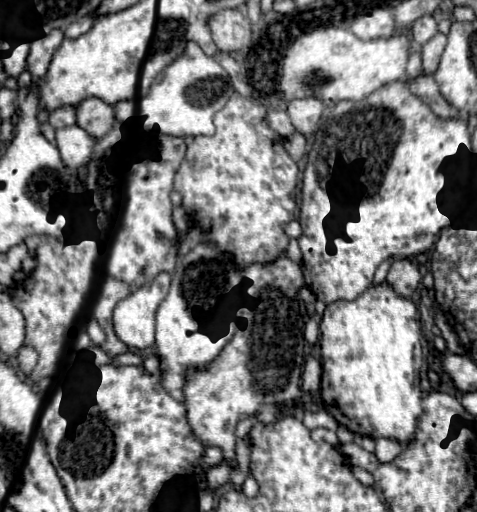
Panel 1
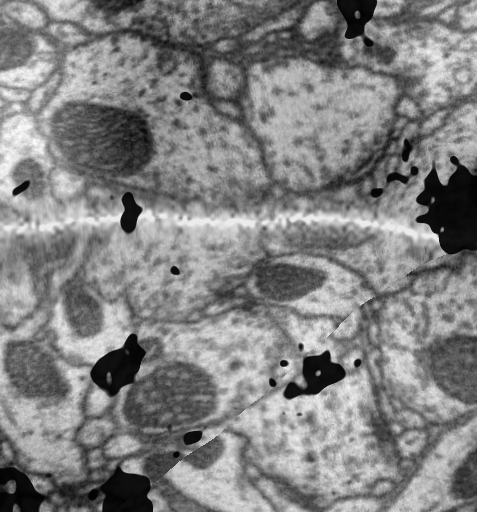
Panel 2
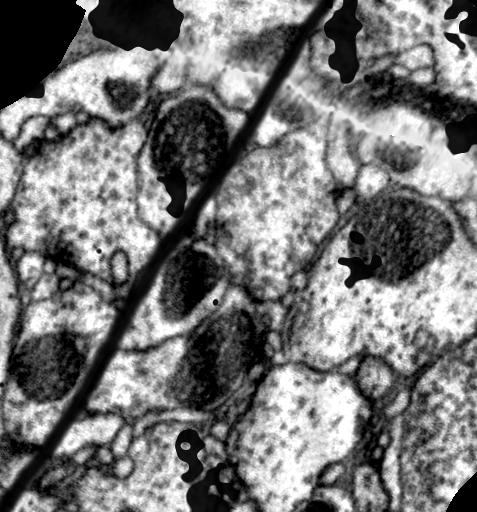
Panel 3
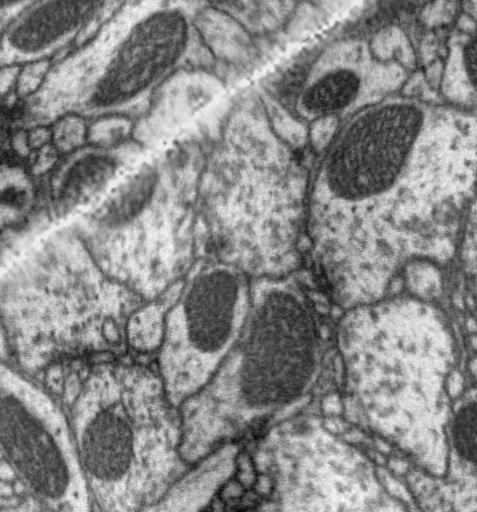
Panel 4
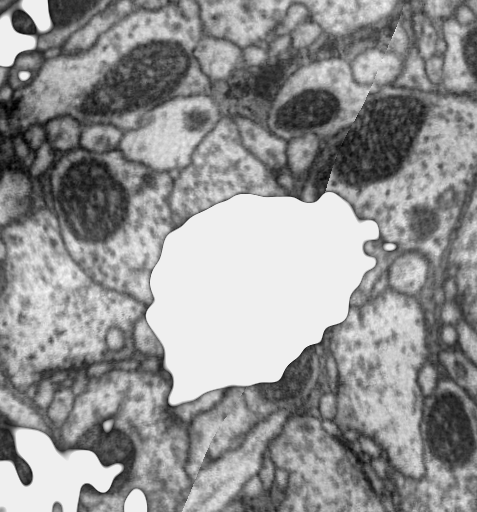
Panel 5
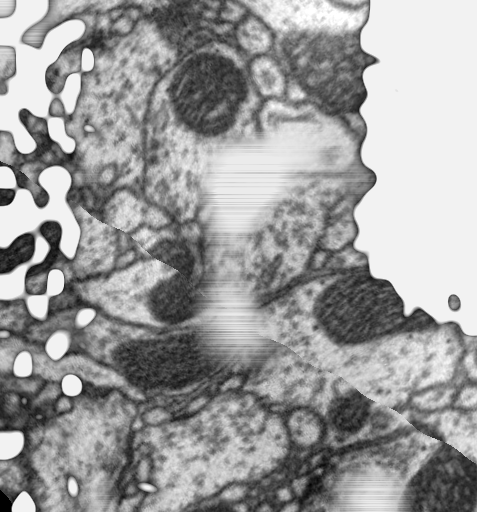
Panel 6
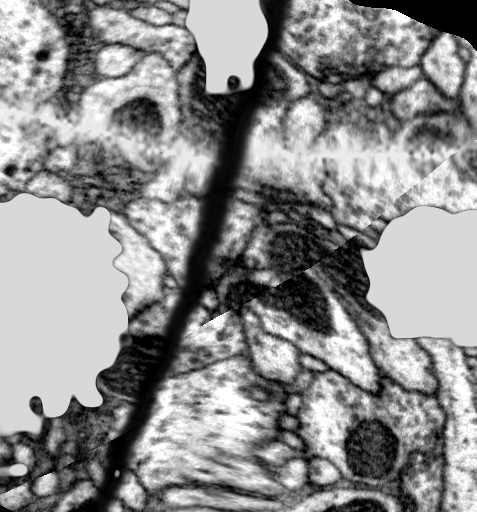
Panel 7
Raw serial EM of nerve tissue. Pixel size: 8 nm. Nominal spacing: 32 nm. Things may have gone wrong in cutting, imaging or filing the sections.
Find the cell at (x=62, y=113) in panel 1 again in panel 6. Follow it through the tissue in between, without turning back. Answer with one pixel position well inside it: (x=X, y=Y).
(x=233, y=13)

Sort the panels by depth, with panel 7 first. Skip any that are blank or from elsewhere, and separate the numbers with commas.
7, 6, 5, 4, 3, 2, 1

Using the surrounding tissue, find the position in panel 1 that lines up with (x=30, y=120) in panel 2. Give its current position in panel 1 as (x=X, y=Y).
(x=389, y=78)

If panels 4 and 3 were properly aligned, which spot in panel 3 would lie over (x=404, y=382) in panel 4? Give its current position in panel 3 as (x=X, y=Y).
(x=289, y=445)

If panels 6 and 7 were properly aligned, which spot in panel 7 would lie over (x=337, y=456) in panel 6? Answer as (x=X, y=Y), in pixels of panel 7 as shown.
(x=309, y=70)

